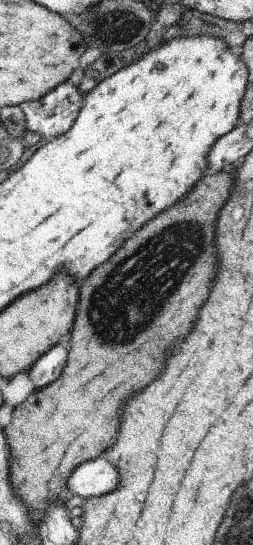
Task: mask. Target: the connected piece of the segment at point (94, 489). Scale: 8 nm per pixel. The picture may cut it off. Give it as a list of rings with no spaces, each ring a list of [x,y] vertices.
[[[93,459],[77,465],[67,477],[65,485],[72,495],[79,497],[103,495],[117,485],[117,473],[105,459]]]

